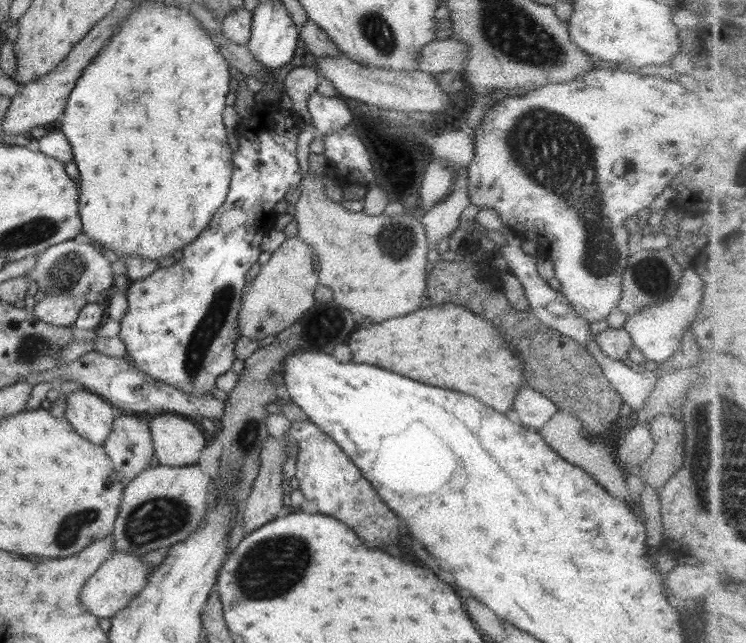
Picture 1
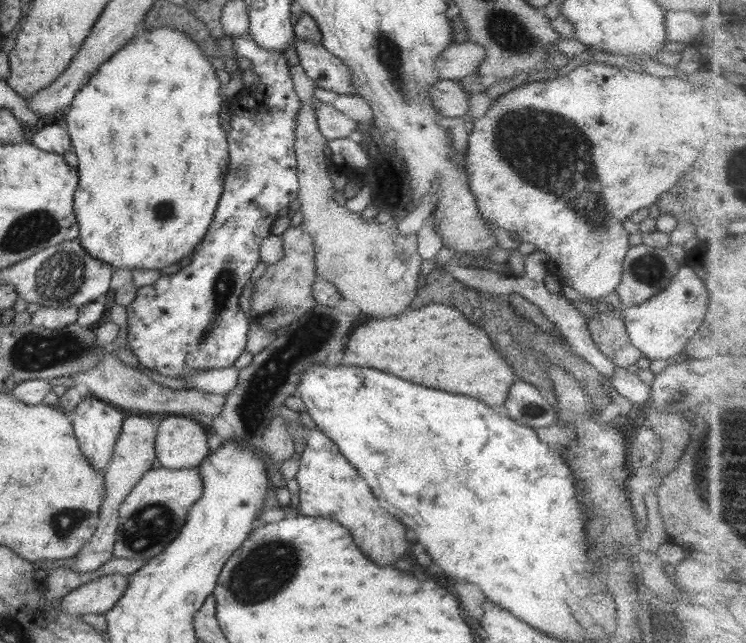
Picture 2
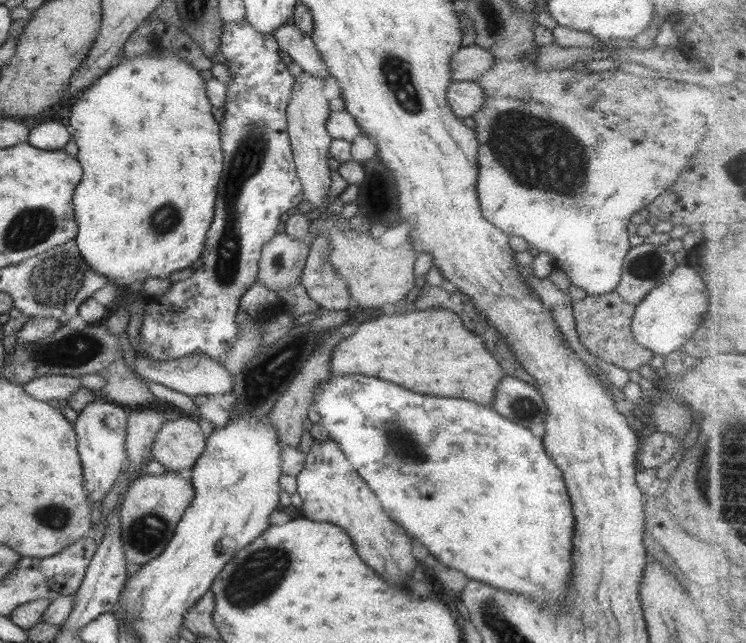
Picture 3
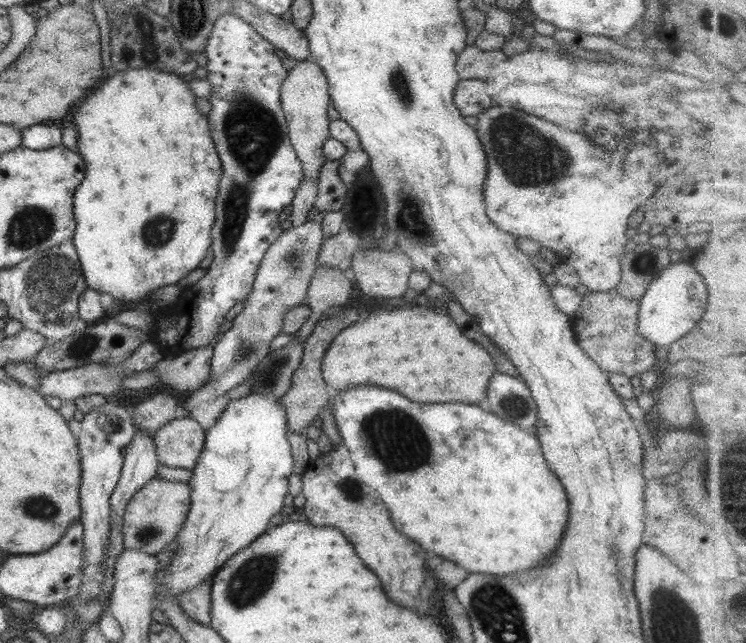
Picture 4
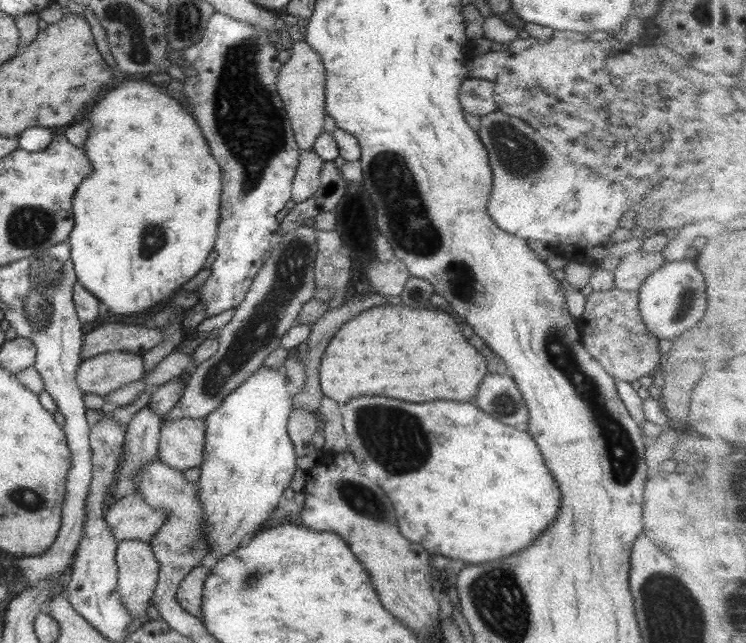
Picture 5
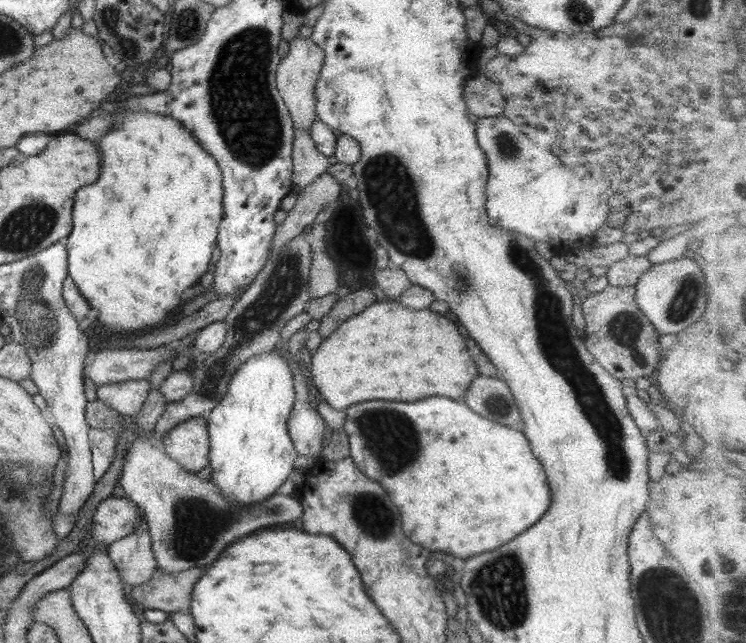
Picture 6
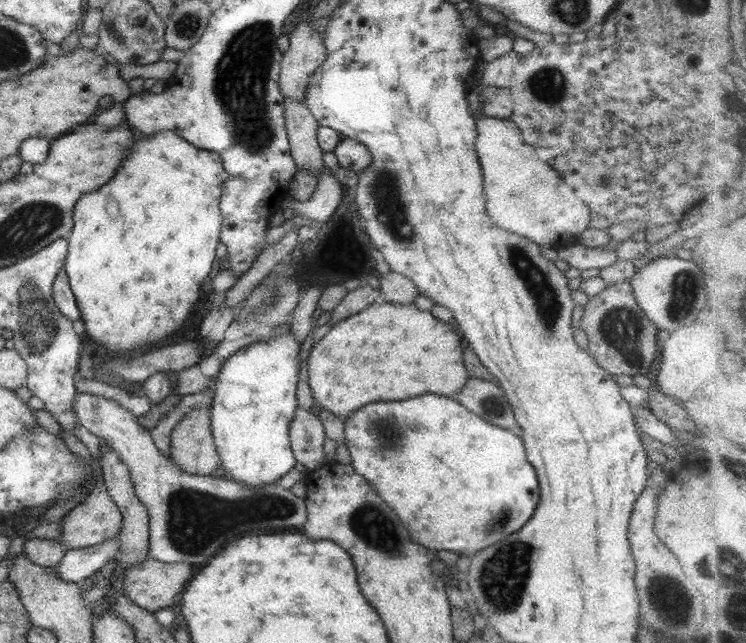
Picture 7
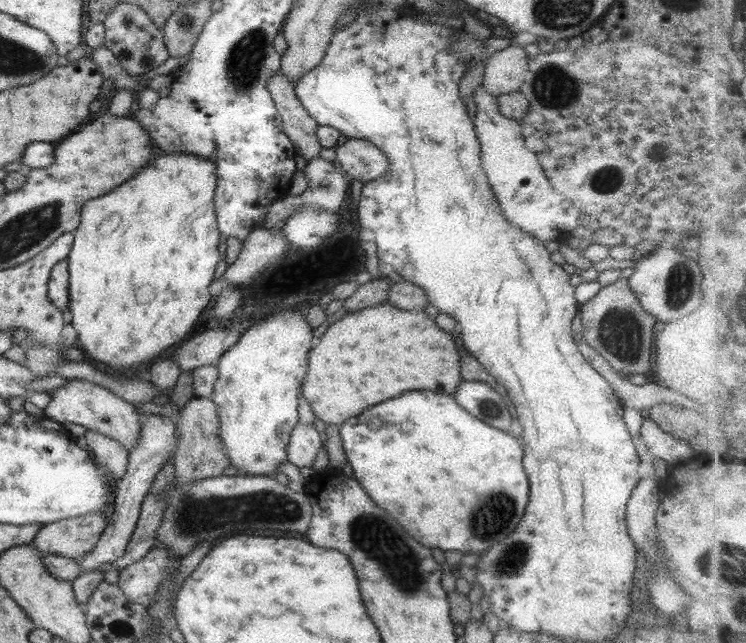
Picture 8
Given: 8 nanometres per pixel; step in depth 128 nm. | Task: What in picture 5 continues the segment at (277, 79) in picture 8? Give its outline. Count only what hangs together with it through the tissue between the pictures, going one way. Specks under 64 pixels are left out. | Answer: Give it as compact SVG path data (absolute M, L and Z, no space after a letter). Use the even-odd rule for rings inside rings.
M314 150L301 152L291 188L291 200L296 204L308 200L320 186L320 171L324 160Z

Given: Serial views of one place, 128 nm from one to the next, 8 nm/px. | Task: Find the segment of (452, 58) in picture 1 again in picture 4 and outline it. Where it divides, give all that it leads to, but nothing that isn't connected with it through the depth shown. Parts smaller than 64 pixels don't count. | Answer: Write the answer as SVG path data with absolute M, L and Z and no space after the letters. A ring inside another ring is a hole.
M475 44L467 46L456 61L456 70L460 79L481 79L488 76L490 68L506 60L502 50L483 51Z

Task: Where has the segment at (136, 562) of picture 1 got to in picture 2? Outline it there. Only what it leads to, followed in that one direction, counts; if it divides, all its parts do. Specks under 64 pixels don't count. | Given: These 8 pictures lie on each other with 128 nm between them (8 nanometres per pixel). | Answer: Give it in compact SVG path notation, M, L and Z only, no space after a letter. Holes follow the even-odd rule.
M119 573L102 575L62 597L58 607L67 616L105 614L120 600L126 584L128 575Z

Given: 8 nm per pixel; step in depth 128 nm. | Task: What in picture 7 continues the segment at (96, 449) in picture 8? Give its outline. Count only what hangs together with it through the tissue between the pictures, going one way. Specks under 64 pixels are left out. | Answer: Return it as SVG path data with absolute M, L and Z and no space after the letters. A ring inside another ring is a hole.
M111 447L108 450L102 450L99 464L104 472L102 482L104 482L109 496L118 505L123 516L123 524L118 534L120 553L116 559L126 562L129 566L132 564L140 565L142 562L146 562L149 556L149 514L147 508L141 500L138 500L138 496L132 487L130 470L128 470L127 464L120 460L118 453L114 452Z

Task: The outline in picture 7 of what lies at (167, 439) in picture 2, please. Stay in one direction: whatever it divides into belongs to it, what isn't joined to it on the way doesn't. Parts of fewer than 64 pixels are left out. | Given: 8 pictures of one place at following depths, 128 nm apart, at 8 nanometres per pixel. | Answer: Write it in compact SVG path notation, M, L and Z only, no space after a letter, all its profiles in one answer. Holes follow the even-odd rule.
M201 407L188 412L171 432L170 457L184 472L207 476L221 466L211 424L210 408Z

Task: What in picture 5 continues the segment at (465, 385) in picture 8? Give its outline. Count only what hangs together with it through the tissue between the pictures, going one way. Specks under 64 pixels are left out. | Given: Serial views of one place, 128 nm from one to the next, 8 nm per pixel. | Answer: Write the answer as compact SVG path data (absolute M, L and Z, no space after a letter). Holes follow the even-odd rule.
M488 373L478 385L473 403L489 416L519 431L528 431L529 413L510 375Z

